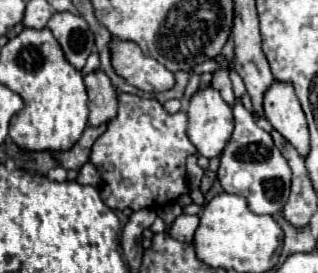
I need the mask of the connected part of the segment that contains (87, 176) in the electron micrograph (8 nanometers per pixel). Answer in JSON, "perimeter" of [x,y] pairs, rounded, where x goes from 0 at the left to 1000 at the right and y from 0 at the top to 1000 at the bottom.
{"perimeter":[[[283,593],[252,615],[252,637],[245,637],[239,659],[245,659],[252,674],[277,674],[277,681],[296,681],[296,689],[314,681],[314,637],[308,637],[308,623],[302,623]]]}

